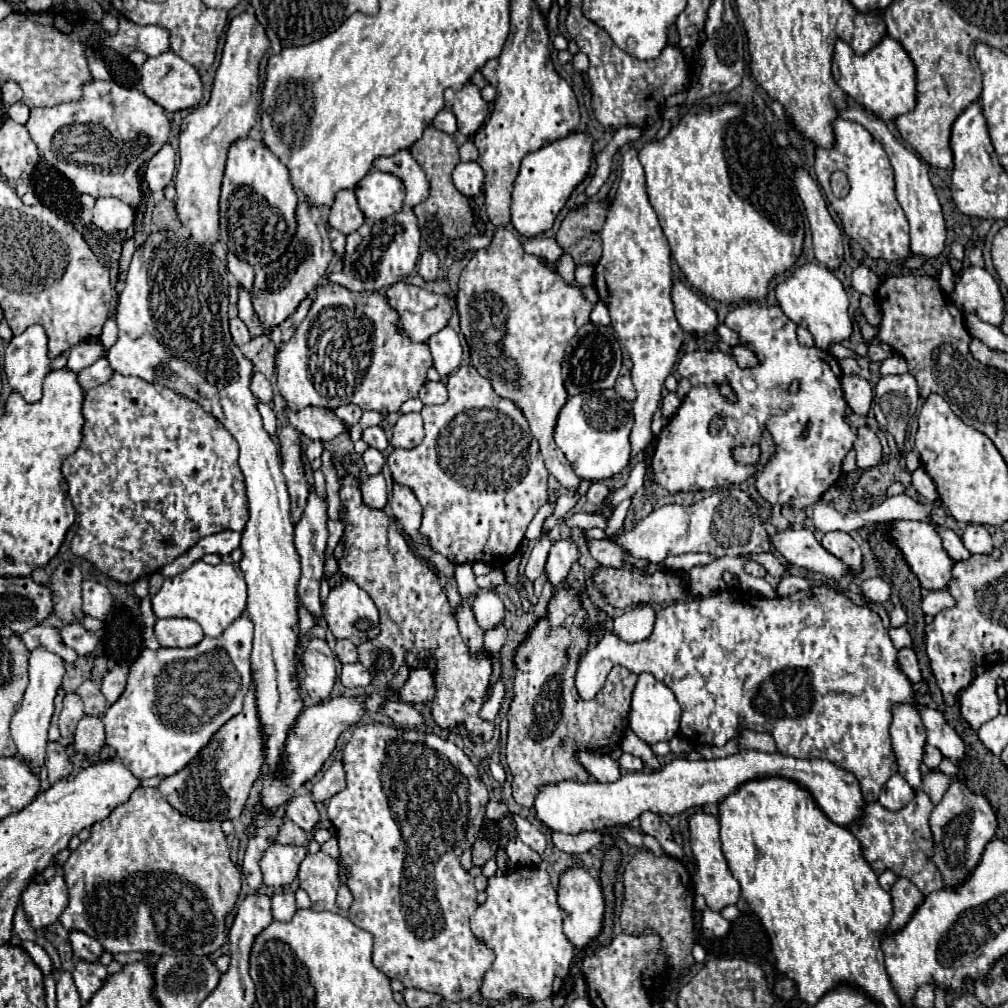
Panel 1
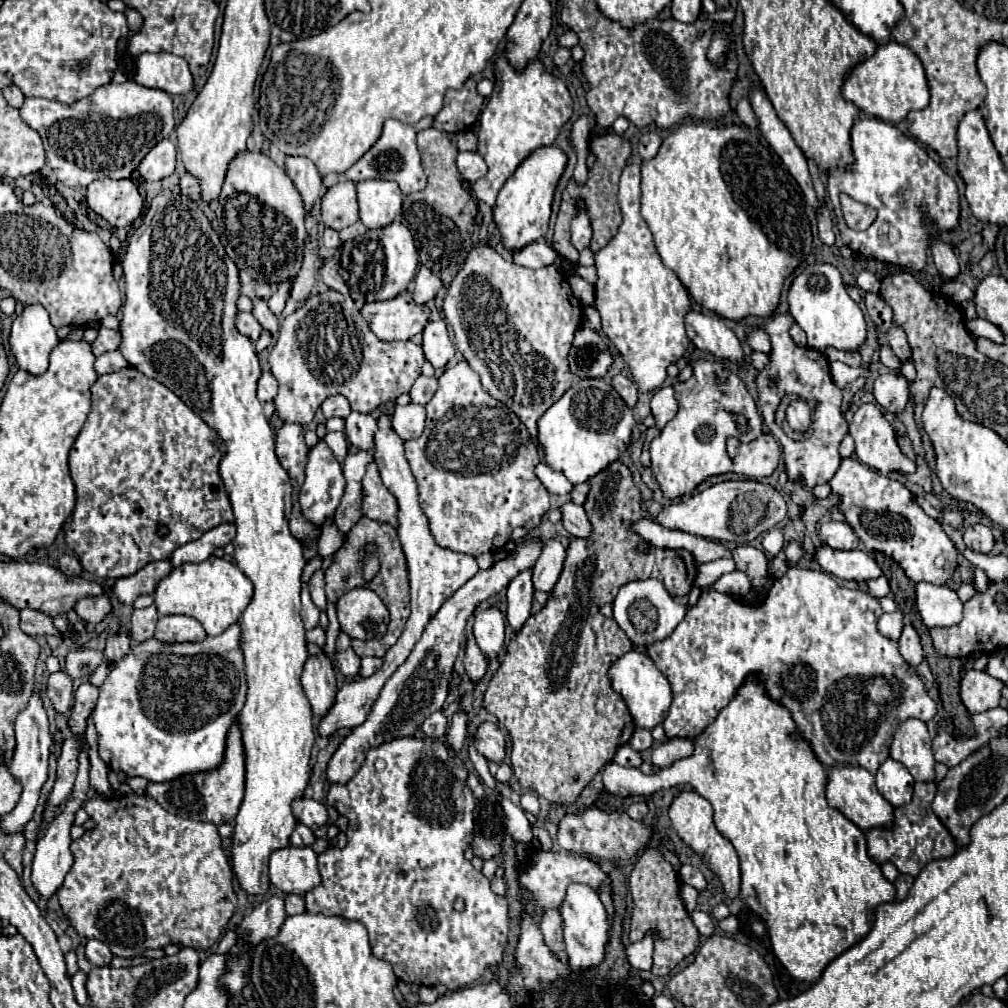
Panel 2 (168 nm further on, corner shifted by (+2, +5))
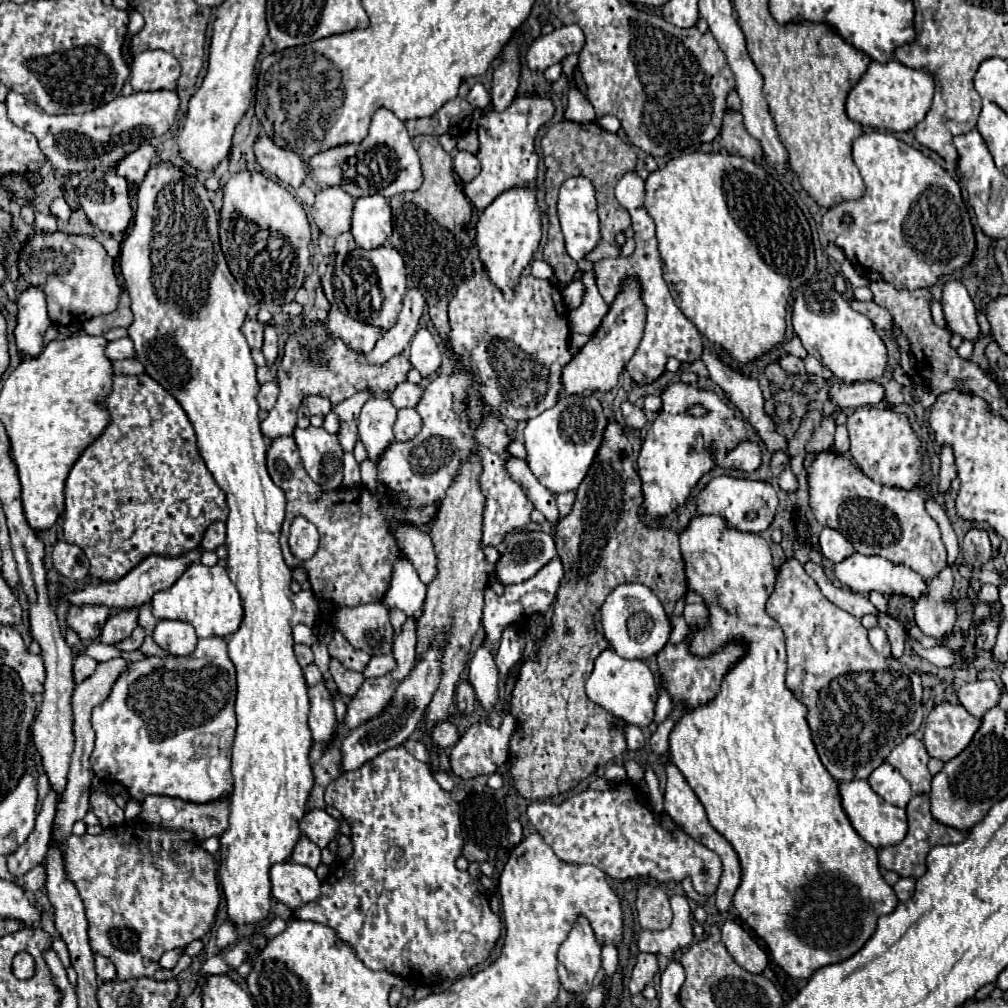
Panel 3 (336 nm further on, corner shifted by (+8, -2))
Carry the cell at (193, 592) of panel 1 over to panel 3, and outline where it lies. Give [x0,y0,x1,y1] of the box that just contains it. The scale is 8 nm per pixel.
[152,562,244,638]

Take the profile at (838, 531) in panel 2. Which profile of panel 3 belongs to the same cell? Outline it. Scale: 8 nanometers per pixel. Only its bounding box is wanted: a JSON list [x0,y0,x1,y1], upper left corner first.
[818,528,856,564]

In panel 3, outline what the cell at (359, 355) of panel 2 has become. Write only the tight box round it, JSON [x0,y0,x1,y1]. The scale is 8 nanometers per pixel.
[260,322,412,440]

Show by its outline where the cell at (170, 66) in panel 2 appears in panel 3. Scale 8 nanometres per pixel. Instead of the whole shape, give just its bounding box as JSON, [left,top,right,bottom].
[130,50,180,90]

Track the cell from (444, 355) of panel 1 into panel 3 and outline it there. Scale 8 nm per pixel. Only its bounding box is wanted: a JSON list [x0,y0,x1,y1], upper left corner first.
[410,328,442,376]

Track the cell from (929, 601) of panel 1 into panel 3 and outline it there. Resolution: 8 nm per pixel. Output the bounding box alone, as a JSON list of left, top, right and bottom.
[978,584,998,604]

